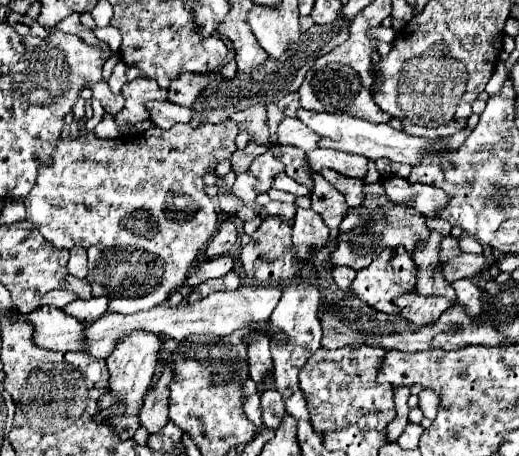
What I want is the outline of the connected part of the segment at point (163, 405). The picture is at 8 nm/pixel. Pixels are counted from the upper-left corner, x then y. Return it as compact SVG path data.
M167 364L163 368L163 374L159 376L155 388L143 400L139 420L141 420L141 426L145 426L149 434L159 432L169 420L169 384L171 384L171 380L173 380L173 372L171 372L171 366Z

